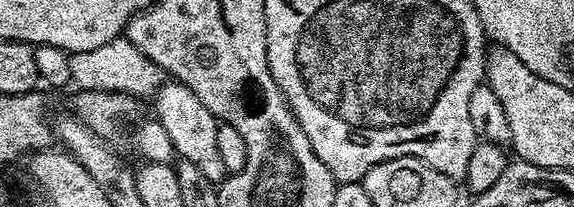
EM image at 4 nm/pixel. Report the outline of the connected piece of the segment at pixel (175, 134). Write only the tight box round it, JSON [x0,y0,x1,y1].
[154,81,226,185]

